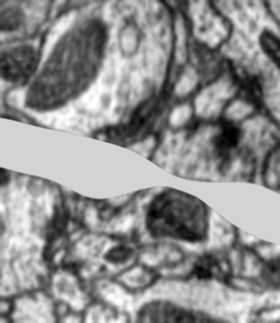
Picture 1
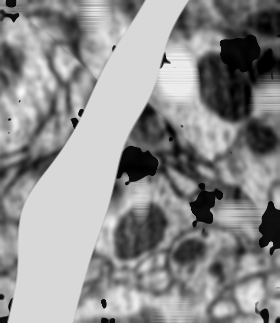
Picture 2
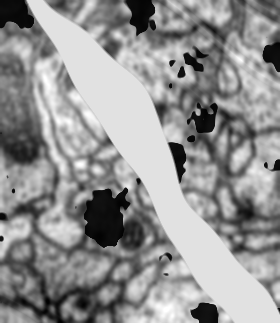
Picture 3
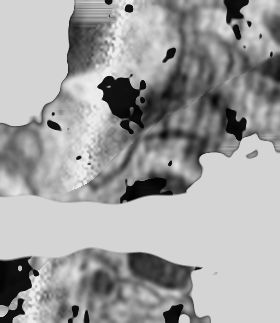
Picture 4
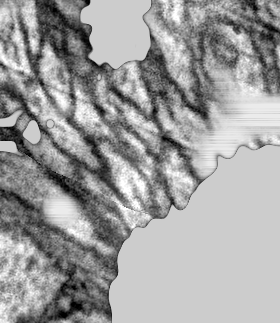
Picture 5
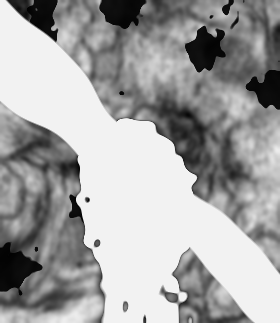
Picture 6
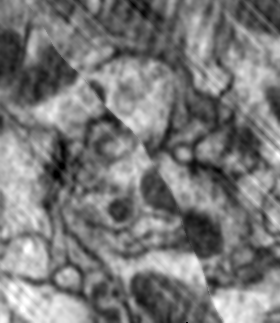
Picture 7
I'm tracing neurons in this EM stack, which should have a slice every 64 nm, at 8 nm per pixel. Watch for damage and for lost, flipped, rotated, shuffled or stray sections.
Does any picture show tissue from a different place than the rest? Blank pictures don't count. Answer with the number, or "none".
5

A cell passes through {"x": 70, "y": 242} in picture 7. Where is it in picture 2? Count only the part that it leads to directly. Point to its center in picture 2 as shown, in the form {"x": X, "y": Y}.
{"x": 250, "y": 264}

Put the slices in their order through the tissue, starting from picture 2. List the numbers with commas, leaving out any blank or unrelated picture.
2, 4, 1, 7, 6, 3

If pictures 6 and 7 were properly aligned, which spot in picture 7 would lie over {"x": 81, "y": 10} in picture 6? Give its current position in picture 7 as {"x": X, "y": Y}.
{"x": 230, "y": 56}

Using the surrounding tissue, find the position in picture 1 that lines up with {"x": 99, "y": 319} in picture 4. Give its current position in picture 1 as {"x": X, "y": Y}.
{"x": 116, "y": 286}

